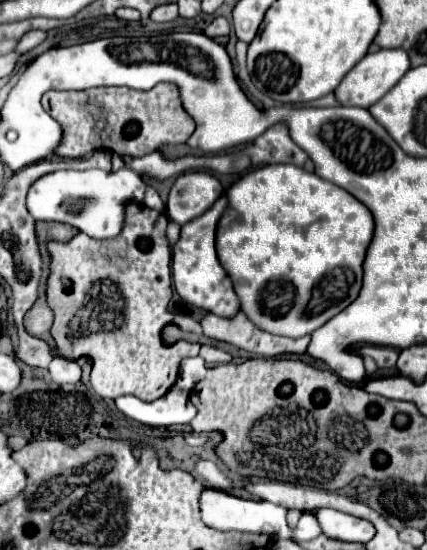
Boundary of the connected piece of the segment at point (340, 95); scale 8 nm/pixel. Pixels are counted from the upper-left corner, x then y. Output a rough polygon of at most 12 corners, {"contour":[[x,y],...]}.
{"contour":[[403,49],[365,55],[335,95],[371,107],[409,71]]}

